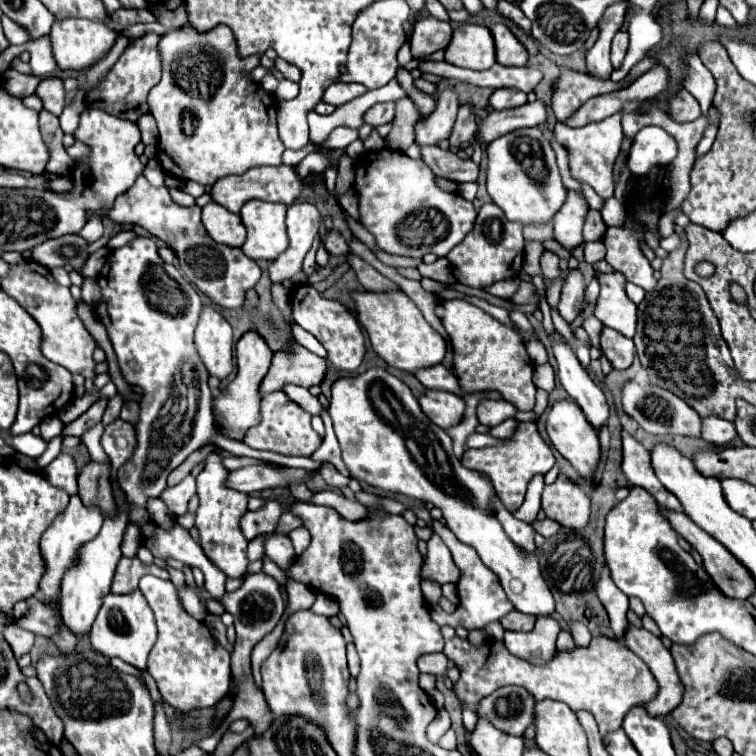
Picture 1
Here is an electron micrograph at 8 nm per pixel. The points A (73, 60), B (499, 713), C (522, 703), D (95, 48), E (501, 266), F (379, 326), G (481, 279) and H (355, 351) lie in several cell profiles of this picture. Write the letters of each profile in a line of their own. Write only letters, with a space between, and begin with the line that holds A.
A D
B C
E G
F
H

